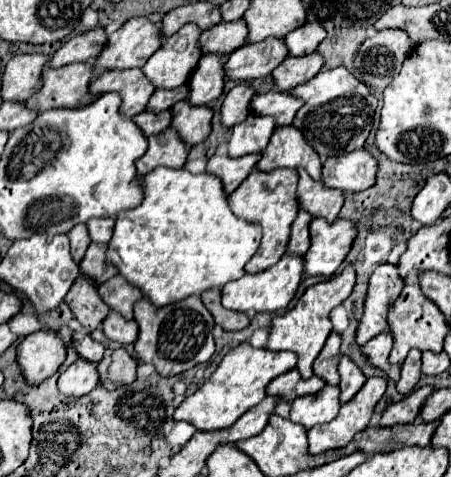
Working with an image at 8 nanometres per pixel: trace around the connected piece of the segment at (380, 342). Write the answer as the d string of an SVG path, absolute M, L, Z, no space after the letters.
M379 334L373 340L369 340L365 346L361 346L361 354L367 358L367 362L373 368L383 370L391 380L399 380L399 366L391 366L387 362L387 354L391 352L391 334Z

